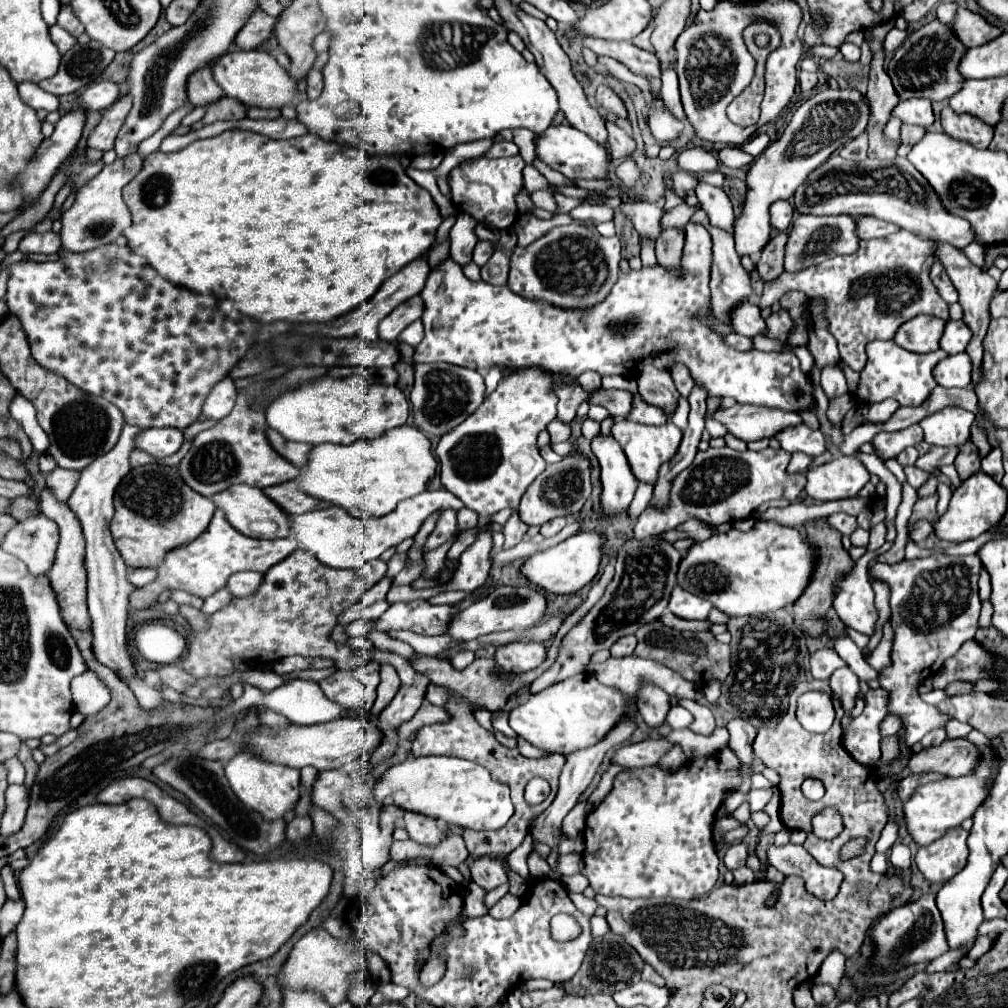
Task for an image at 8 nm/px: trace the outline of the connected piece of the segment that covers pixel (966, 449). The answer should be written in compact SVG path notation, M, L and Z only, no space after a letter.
M967 442L959 448L957 454L957 472L961 480L967 480L971 474L975 474L981 466L981 454L977 450L977 446L973 446L973 442Z

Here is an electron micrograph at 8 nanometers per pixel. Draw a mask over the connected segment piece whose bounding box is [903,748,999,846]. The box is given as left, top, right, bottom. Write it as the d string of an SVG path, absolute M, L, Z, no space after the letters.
M979 748L979 752L981 752L981 758L979 758L973 774L967 774L961 778L943 778L943 780L919 786L915 790L915 794L911 796L911 800L903 804L907 830L917 844L927 846L933 840L941 838L947 830L961 826L963 820L973 818L977 806L981 806L981 802L989 796L989 790L993 786L993 776L997 774L999 762L993 760L991 752L985 752L983 748Z

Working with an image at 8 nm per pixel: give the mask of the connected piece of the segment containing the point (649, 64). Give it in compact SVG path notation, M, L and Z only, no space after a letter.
M583 36L583 46L591 48L595 54L605 54L605 56L619 60L635 74L645 74L645 76L653 76L653 78L661 76L661 68L657 64L655 54L637 48L633 42L615 42L615 40Z

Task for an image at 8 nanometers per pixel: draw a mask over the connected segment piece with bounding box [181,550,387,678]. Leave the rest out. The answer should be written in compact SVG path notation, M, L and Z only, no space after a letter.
M295 550L289 558L281 560L277 566L271 566L267 570L265 580L257 590L257 594L247 598L235 598L229 606L221 608L211 616L211 626L207 632L193 632L193 640L189 640L193 652L187 652L185 660L181 662L181 668L193 674L195 678L213 678L213 676L229 676L233 672L233 660L237 658L249 660L253 664L269 664L287 656L331 658L343 670L353 670L357 666L363 666L367 660L357 656L353 648L345 644L335 644L329 638L329 634L337 624L337 616L351 604L359 602L363 592L371 588L375 582L379 582L385 576L385 572L387 572L387 564L381 560L373 560L371 568L367 566L361 570L335 570L317 562L317 558L313 558L309 552Z

